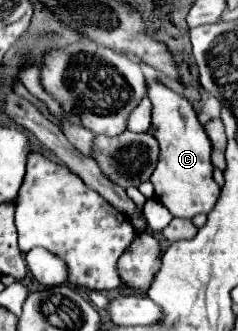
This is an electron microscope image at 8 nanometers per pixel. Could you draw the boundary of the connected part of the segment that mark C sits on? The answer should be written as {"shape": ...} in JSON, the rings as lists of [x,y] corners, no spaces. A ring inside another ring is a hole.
{"shape":[[[147,80],[149,98],[153,102],[153,126],[157,128],[155,138],[159,142],[161,154],[157,168],[151,174],[151,184],[155,188],[155,198],[165,204],[173,216],[193,218],[195,214],[207,214],[217,198],[219,184],[213,180],[213,164],[211,164],[211,142],[197,120],[197,114],[191,102],[167,88],[157,80]]]}

